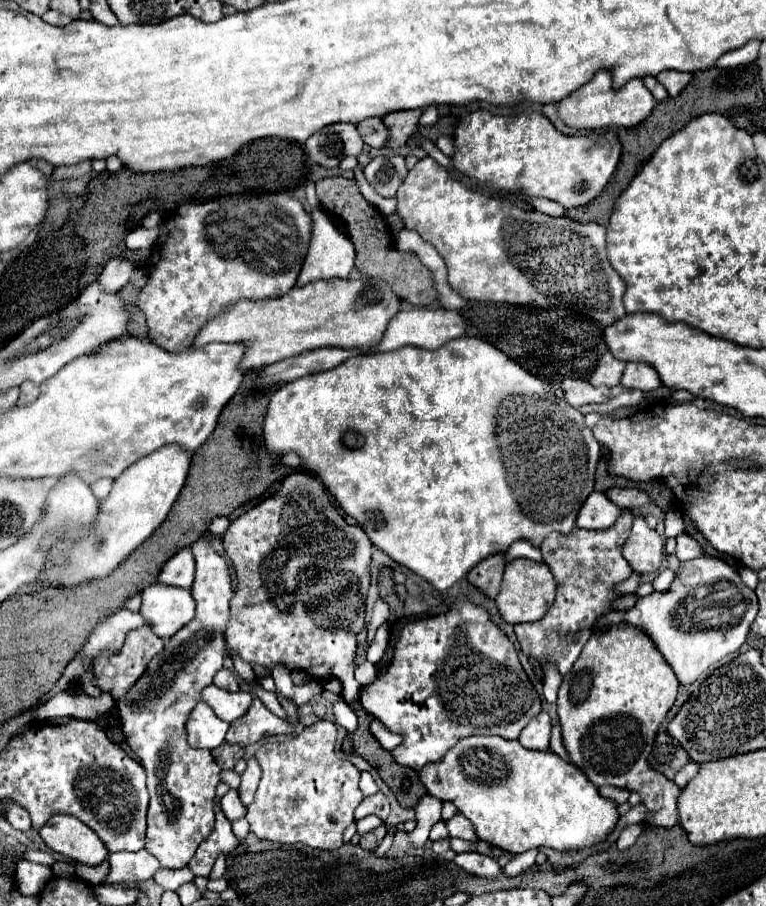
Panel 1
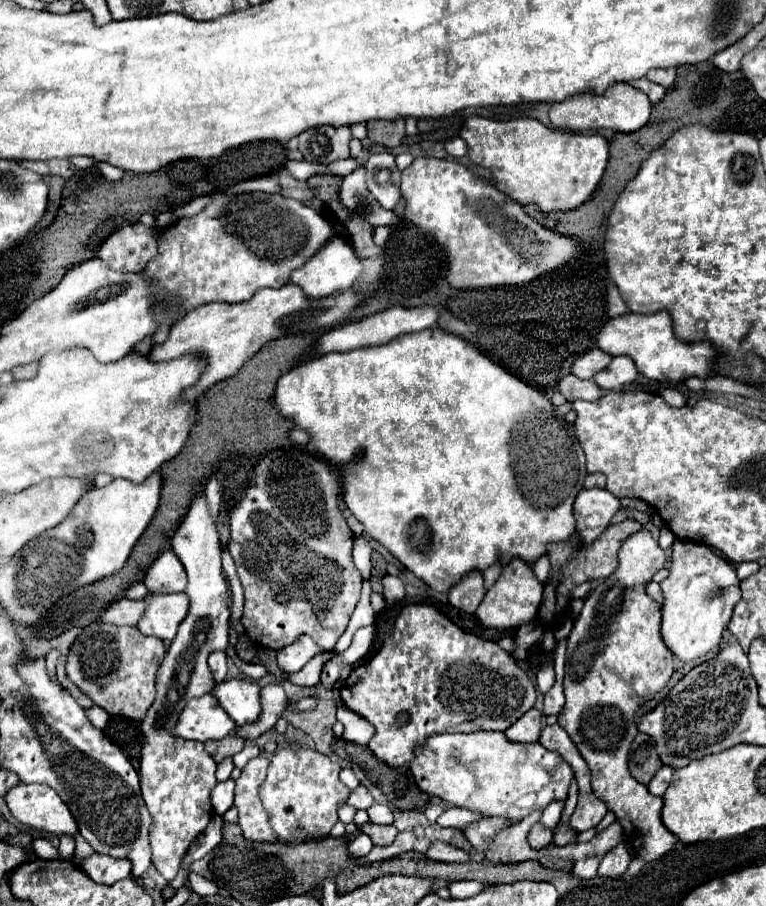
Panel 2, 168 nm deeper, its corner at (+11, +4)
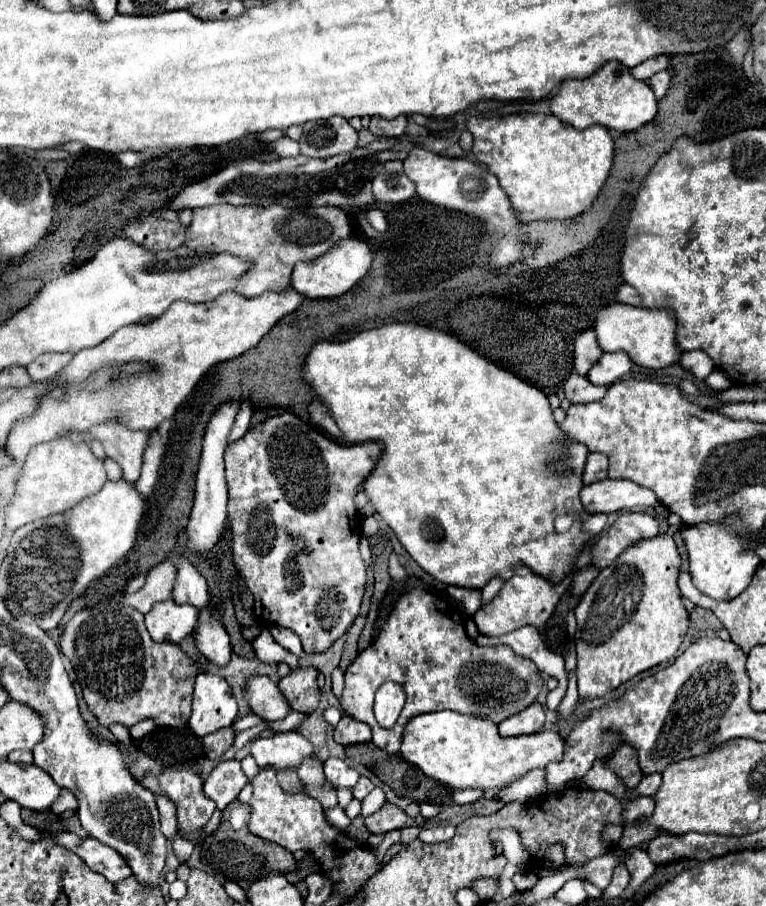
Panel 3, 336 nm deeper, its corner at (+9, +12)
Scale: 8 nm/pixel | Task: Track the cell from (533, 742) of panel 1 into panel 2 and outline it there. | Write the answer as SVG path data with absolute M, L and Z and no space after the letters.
M530 709L530 713L526 713L526 717L520 717L504 735L516 743L534 743L542 731L540 717L542 713L538 709Z

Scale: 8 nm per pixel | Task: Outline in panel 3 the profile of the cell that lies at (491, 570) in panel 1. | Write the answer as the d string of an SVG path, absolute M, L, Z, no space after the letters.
M452 585L446 591L454 601L462 603L466 615L474 615L480 609L480 591L478 589L464 589L464 587L454 587Z

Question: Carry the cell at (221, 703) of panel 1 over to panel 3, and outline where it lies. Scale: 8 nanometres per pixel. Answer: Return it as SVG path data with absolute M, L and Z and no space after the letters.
M252 677L244 685L244 697L252 713L266 721L280 721L292 711L278 685L272 683L268 677Z

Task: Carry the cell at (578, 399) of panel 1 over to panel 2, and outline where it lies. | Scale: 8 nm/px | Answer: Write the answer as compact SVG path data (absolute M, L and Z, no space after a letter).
M572 373L566 375L558 387L560 387L560 393L566 397L566 401L576 401L576 399L596 401L600 397L600 387L594 381L582 381Z

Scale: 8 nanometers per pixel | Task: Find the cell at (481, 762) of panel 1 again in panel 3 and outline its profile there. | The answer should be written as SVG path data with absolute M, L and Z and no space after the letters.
M456 711L422 713L412 717L404 729L400 755L412 765L418 765L424 775L454 789L496 789L510 781L524 777L530 769L546 767L550 761L560 761L564 741L558 733L540 731L536 735L500 737L496 723L476 715L462 715Z

